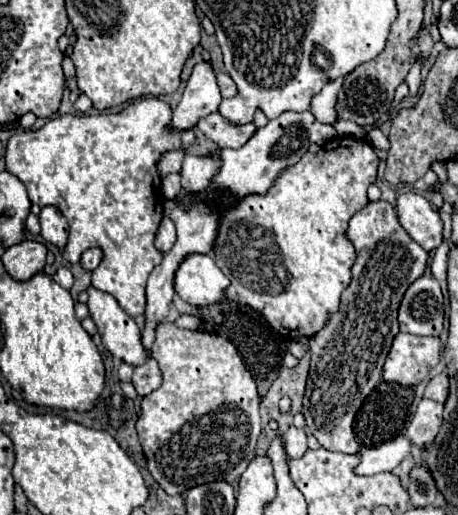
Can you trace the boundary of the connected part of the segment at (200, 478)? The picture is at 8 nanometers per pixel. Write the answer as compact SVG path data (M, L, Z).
M161 323L155 329L151 357L157 359L161 367L163 383L157 391L143 397L137 433L147 457L147 469L153 475L153 479L169 495L185 493L189 487L211 483L215 479L225 479L229 483L237 481L247 469L249 459L253 459L255 455L257 437L261 431L257 385L247 367L243 365L237 347L229 339L219 335L187 331L175 327L173 323Z

